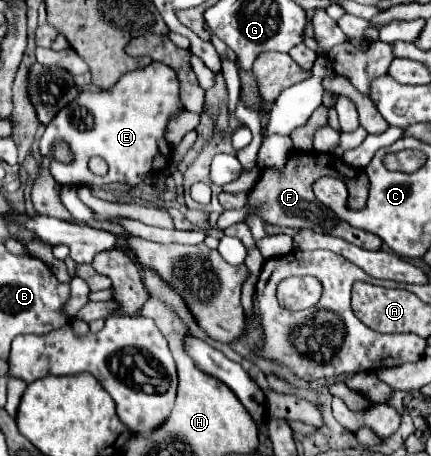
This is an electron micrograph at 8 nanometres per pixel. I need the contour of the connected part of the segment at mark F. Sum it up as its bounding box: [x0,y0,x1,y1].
[246,150,382,250]

